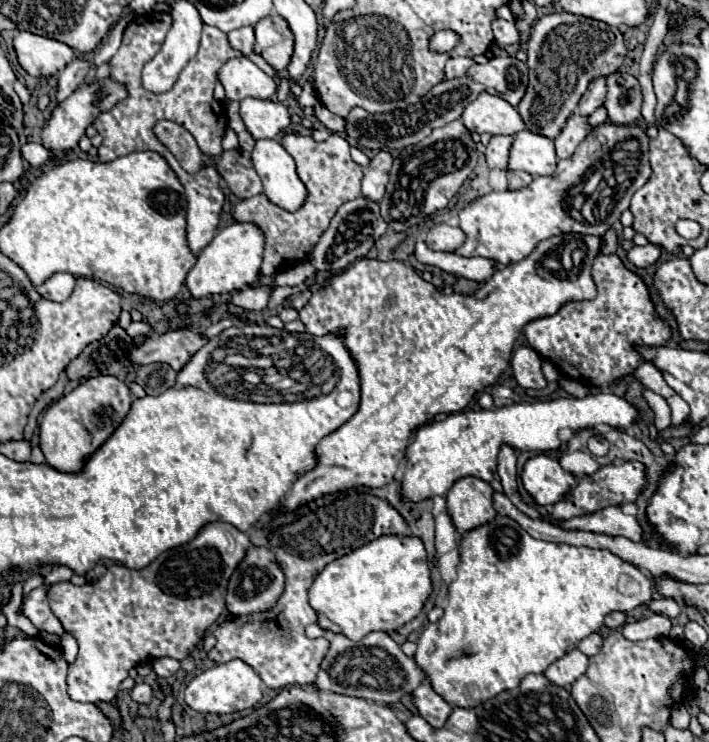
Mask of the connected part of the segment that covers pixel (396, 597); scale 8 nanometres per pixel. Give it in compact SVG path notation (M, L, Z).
M387 534L327 564L317 574L313 586L309 588L309 604L317 610L321 628L331 632L341 632L351 640L361 640L361 636L367 636L373 630L391 632L413 620L423 610L431 592L433 592L431 570L421 538Z

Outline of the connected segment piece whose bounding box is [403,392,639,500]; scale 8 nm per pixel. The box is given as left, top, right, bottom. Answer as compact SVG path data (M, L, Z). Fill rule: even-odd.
M587 394L585 398L555 398L545 402L519 402L493 410L465 410L449 414L443 422L421 426L407 448L409 466L403 474L403 496L407 500L425 500L443 496L455 480L477 476L491 482L497 472L497 456L503 444L515 452L551 452L561 448L559 430L571 428L581 432L601 424L629 428L639 422L637 408L615 394Z

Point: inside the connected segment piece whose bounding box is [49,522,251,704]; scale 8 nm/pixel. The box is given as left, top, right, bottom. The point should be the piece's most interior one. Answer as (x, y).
(128, 617)

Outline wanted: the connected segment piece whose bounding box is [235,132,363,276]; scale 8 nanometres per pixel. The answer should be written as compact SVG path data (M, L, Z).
M289 132L281 138L281 146L293 156L297 164L297 174L309 190L305 204L297 212L287 212L269 202L265 194L259 194L249 200L241 200L235 208L237 222L253 222L265 234L265 256L261 264L263 276L277 274L277 270L281 270L281 266L287 262L307 260L313 250L313 244L317 244L321 234L327 230L337 208L345 200L353 200L361 194L363 170L351 160L349 142L343 136L331 134L325 142L315 142L311 136Z

